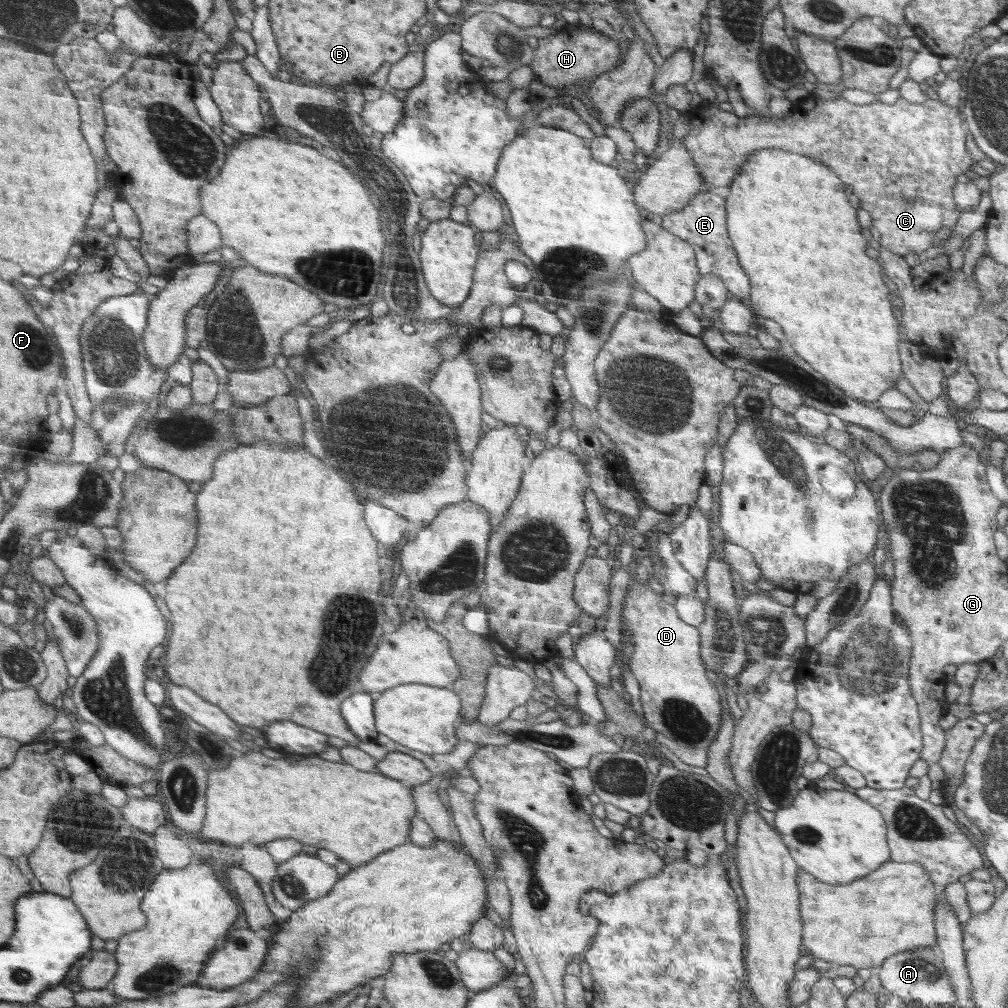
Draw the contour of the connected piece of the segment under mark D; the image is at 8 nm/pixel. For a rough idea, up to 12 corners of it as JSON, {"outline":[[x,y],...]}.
{"outline":[[631,577],[622,647],[647,726],[706,750],[722,728],[698,630]]}

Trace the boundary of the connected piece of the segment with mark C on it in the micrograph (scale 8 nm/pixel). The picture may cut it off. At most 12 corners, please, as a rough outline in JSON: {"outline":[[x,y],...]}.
{"outline":[[810,95],[783,118],[703,99],[682,142],[728,187],[756,151],[828,164],[903,257],[955,226],[964,112]]}

